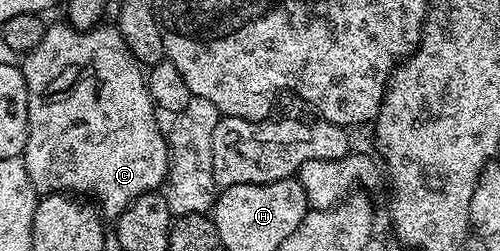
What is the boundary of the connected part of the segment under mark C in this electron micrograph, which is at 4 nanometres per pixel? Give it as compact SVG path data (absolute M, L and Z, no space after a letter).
M65 22L51 23L46 29L44 38L40 41L40 46L36 46L36 50L25 53L21 57L20 67L28 90L28 126L30 127L24 159L28 166L28 178L32 178L39 193L73 194L78 198L89 197L103 217L117 218L120 214L124 214L124 210L128 210L132 202L136 202L136 198L140 198L140 194L161 189L167 183L170 175L170 145L163 125L162 128L158 125L159 113L154 107L154 100L146 85L147 73L143 65L138 63L132 50L128 50L128 42L124 42L118 27L110 25L109 28L108 25L109 23L103 22L96 28L81 32Z

